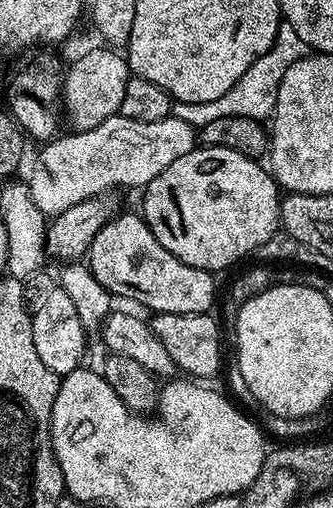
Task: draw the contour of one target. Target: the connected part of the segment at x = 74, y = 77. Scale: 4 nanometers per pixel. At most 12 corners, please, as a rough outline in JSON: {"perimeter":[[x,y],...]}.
{"perimeter":[[99,45],[63,76],[74,131],[120,112],[132,76],[125,56]]}

